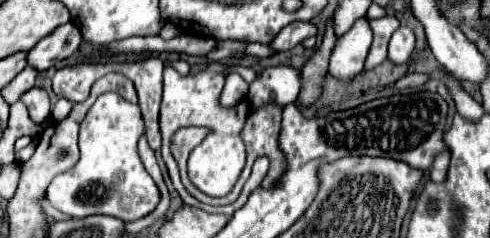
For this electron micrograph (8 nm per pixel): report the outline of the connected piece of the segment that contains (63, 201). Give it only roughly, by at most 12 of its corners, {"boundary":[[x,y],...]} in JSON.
{"boundary":[[102,94],[78,164],[50,182],[72,218],[134,222],[160,192],[138,156],[138,104]]}

